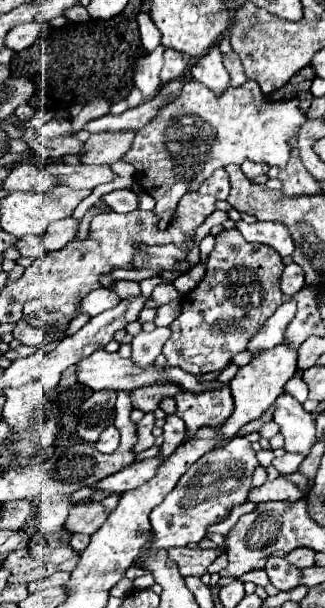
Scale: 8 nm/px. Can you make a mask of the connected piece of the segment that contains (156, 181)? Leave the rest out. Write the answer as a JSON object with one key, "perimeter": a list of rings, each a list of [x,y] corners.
{"perimeter":[[[198,82],[184,84],[180,96],[164,108],[152,124],[136,132],[130,152],[122,158],[136,166],[136,180],[156,200],[154,212],[160,218],[160,228],[166,228],[176,212],[176,198],[198,190],[202,182],[216,170],[228,164],[242,164],[246,158],[268,166],[284,168],[292,154],[292,140],[306,122],[298,100],[268,102],[262,98],[256,82],[246,82],[238,88],[228,88],[220,98],[210,88]]]}

